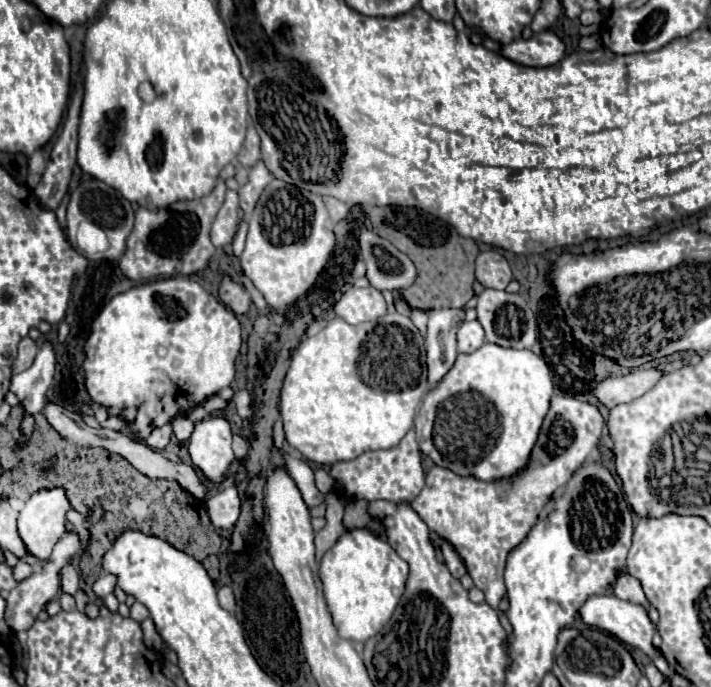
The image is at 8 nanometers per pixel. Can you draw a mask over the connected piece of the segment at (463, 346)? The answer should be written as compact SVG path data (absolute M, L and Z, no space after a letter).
M471 320L471 322L463 322L463 326L457 332L457 346L459 352L473 352L477 350L481 344L485 342L485 330L479 324L479 320Z

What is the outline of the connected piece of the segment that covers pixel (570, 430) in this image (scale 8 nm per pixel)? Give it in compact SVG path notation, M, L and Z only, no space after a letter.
M553 396L529 462L519 474L505 480L483 482L475 476L459 476L441 466L429 468L425 486L411 506L429 530L453 544L475 586L483 590L485 602L491 608L497 610L501 598L507 594L503 572L509 550L525 538L545 506L551 502L553 494L569 482L577 466L587 462L599 444L603 426L605 420L593 404L579 402L569 396Z

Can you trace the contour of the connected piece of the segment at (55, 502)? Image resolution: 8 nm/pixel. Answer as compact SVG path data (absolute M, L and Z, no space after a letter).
M41 488L39 492L31 494L31 498L25 502L19 514L19 534L31 554L35 554L41 560L49 560L53 546L67 532L65 514L69 510L71 510L71 502L67 498L65 488Z

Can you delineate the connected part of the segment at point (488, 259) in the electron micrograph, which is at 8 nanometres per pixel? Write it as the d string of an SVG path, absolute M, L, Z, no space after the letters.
M487 250L477 256L475 276L485 288L495 288L495 290L505 290L513 278L507 260L503 258L503 254L495 250Z

